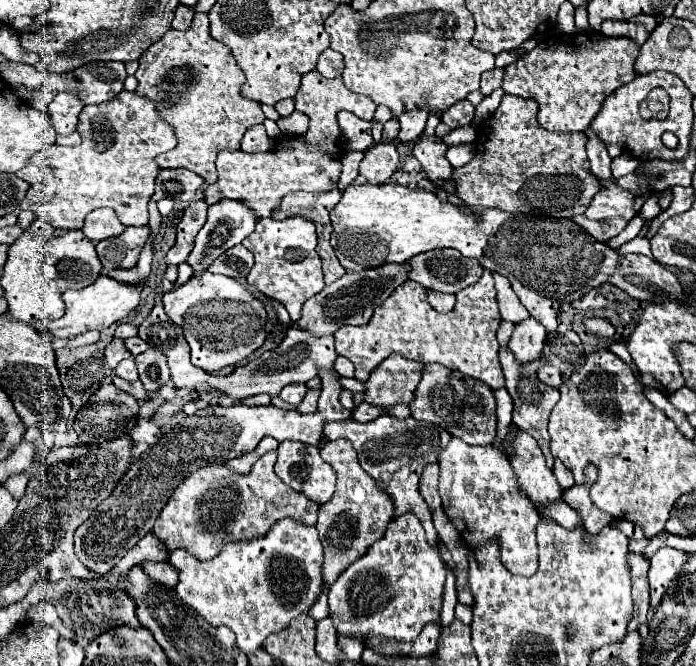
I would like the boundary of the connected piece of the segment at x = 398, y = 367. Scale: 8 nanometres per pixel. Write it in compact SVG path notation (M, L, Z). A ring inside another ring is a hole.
M400 354L388 356L376 366L370 378L364 382L364 402L372 406L392 406L412 400L412 392L422 376L422 364L402 358Z

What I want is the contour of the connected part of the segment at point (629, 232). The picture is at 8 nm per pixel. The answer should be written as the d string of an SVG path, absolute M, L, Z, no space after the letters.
M630 220L628 226L626 226L616 238L608 240L608 246L610 246L610 248L620 248L624 242L630 242L630 240L640 232L640 228L644 226L644 222L646 222L646 220Z

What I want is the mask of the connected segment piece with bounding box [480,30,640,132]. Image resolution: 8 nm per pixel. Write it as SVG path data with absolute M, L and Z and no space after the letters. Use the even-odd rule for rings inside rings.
M594 30L562 34L556 38L540 40L540 44L518 58L514 64L484 72L480 80L480 92L492 94L496 88L504 88L506 94L536 98L540 104L538 124L548 132L578 132L590 126L598 114L604 98L618 86L634 80L634 60L640 46L626 38L610 38ZM504 76L504 84L502 84Z

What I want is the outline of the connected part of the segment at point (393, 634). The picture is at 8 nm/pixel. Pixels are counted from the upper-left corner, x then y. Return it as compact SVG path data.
M412 514L398 516L388 524L386 534L328 586L334 628L338 636L414 640L424 624L440 620L444 578L444 564L428 546L420 520Z

